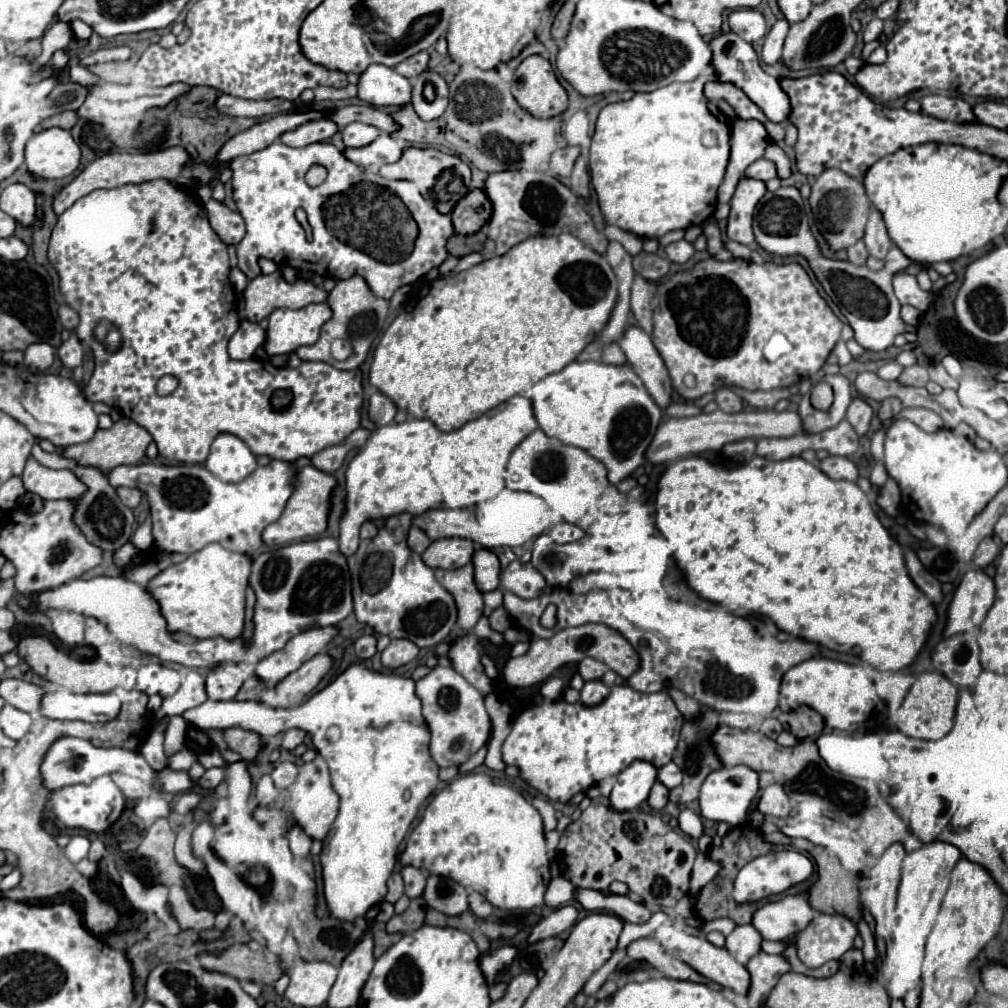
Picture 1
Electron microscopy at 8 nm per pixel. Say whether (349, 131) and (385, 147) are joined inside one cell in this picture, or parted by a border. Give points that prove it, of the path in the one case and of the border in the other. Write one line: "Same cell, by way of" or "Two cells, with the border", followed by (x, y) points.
Two cells, with the border (347, 148), (357, 148), (369, 145), (369, 143), (372, 143), (373, 141), (375, 141), (375, 139), (377, 139), (377, 137), (379, 137), (380, 132)

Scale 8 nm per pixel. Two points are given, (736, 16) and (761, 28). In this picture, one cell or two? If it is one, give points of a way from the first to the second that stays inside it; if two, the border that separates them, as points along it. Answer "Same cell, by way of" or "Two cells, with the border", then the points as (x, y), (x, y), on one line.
Same cell, by way of (757, 24)

